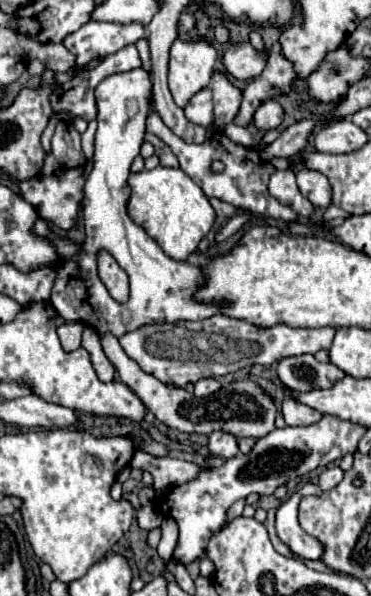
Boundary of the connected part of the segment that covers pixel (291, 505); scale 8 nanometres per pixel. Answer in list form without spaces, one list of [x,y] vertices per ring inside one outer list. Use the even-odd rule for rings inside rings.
[[[307,482],[301,486],[295,494],[291,494],[275,512],[275,530],[283,544],[291,548],[293,554],[305,560],[319,560],[319,554],[323,552],[323,546],[315,538],[311,538],[297,522],[297,502],[309,494],[321,494],[319,486],[313,482]]]

